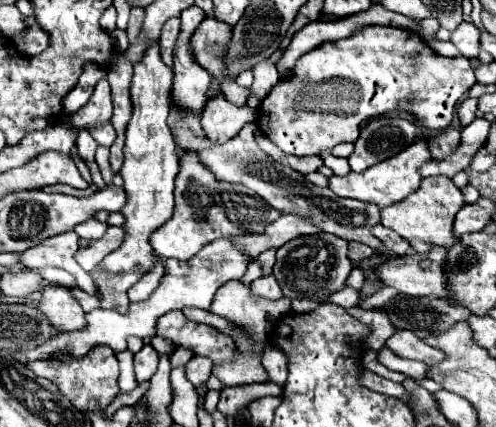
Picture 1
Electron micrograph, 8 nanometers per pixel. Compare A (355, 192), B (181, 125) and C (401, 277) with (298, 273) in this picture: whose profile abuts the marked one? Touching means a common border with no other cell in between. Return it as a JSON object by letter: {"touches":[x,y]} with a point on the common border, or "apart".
{"A":"apart","B":{"touches":[335,235]},"C":"apart"}

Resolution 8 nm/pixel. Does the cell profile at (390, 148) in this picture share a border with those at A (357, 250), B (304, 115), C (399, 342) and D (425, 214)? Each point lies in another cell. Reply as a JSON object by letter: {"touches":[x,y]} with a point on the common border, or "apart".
{"A":"apart","B":{"touches":[379,117]},"C":"apart","D":"apart"}

